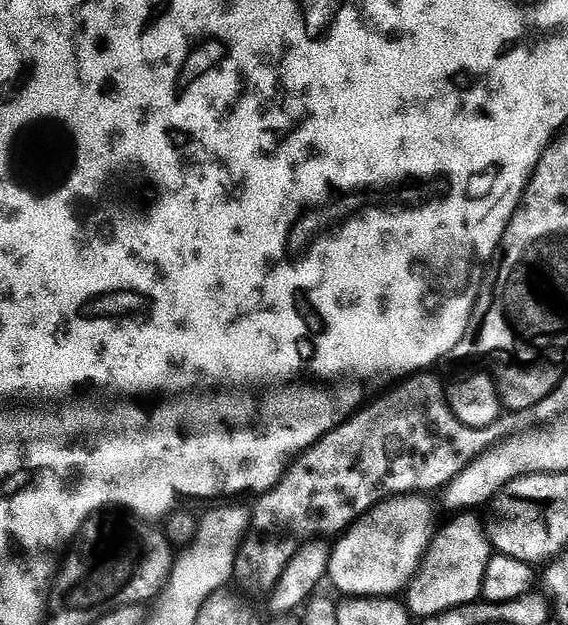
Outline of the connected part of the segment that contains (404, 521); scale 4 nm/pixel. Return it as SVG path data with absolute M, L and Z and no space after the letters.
M399 496L379 501L333 543L328 582L342 596L394 596L409 583L430 544L430 506L422 496Z

